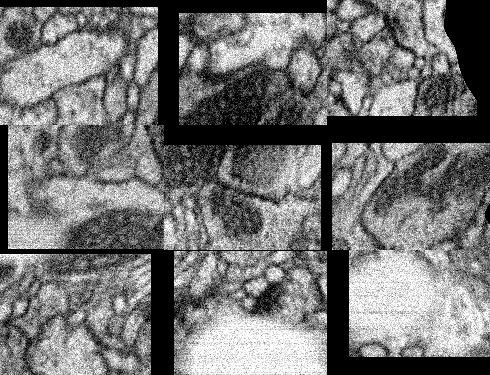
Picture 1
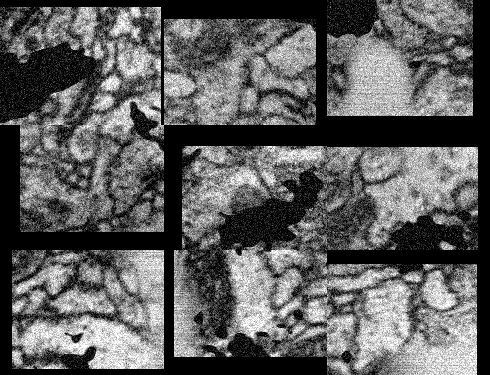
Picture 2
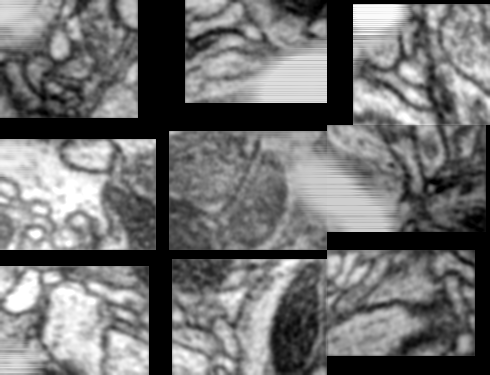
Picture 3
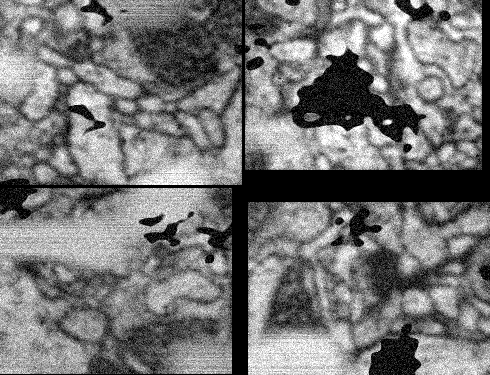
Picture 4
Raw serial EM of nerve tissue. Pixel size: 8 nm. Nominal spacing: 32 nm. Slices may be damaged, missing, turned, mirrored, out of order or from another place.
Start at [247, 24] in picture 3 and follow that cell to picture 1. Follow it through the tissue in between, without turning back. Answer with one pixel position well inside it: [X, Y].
[338, 185]

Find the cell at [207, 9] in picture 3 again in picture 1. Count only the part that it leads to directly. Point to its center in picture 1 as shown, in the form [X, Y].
[389, 110]

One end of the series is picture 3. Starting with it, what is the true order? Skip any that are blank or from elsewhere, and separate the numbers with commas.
3, 2, 4, 1

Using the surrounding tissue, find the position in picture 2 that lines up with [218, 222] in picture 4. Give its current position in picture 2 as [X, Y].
[243, 55]

